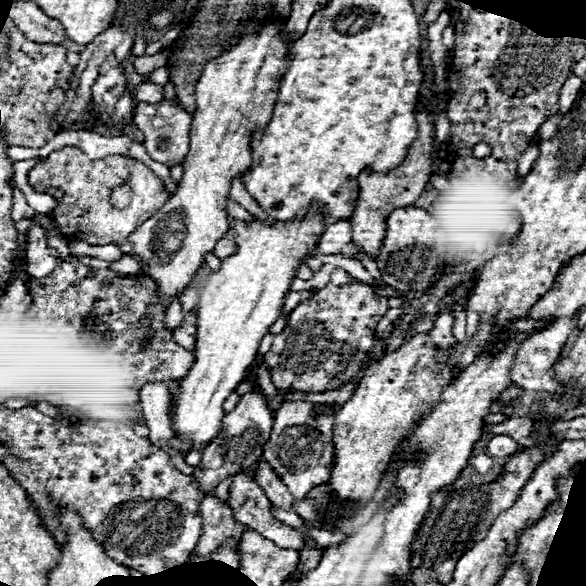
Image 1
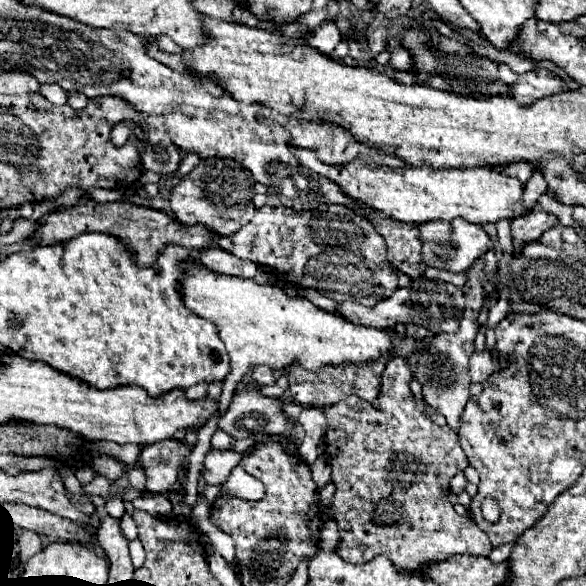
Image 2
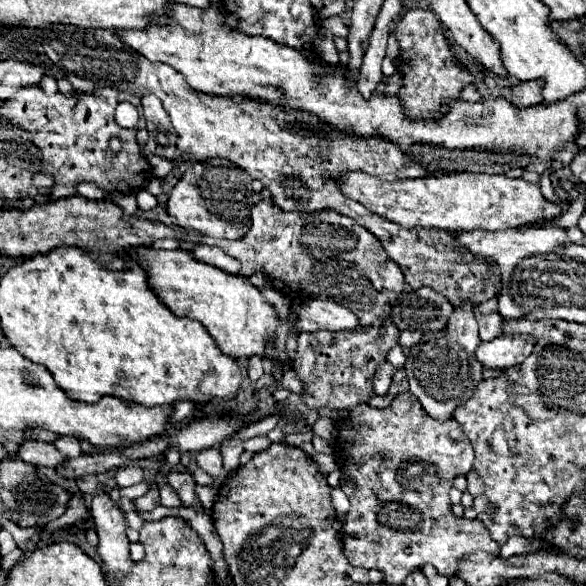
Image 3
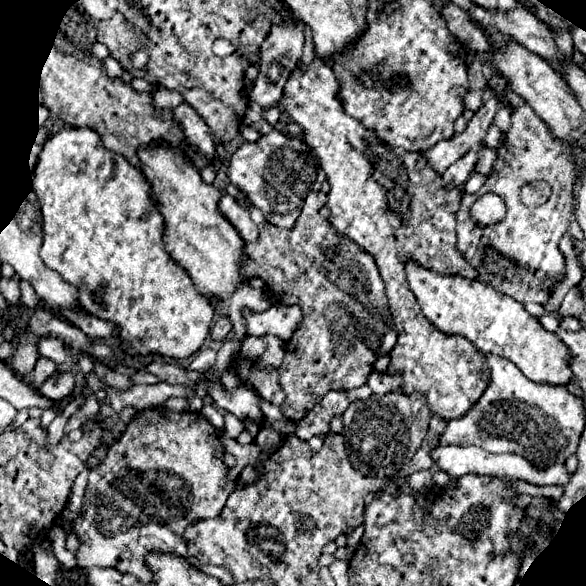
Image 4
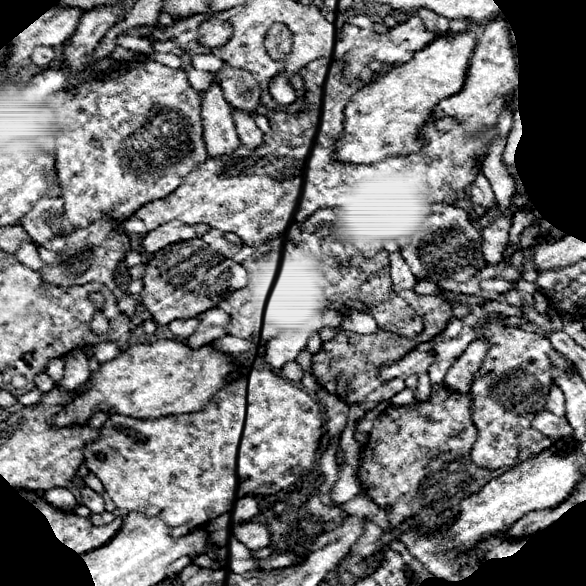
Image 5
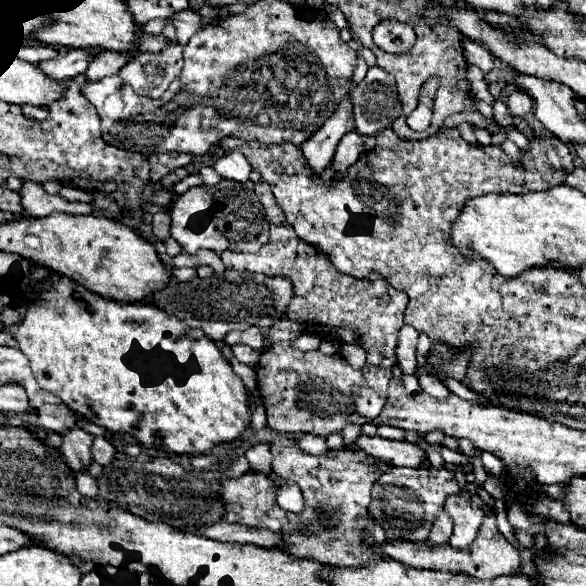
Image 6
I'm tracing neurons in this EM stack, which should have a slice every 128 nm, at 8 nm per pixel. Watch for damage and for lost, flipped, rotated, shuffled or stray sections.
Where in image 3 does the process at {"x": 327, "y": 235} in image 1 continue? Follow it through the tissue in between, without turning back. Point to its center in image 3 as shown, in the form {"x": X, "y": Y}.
{"x": 216, "y": 256}

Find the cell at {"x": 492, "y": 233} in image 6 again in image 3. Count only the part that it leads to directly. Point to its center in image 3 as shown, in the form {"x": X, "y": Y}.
{"x": 461, "y": 202}

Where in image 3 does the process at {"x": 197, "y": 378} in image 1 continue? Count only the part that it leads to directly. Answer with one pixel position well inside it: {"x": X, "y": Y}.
{"x": 236, "y": 314}

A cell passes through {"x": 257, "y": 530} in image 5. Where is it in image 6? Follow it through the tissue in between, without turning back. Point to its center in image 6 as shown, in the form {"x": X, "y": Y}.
{"x": 103, "y": 450}

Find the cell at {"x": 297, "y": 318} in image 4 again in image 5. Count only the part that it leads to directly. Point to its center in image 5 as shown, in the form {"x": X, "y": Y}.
{"x": 284, "y": 348}

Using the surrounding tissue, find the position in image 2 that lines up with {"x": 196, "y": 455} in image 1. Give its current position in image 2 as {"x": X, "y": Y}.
{"x": 476, "y": 339}

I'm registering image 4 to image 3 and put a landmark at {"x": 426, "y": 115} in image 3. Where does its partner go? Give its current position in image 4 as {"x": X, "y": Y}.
{"x": 501, "y": 216}

